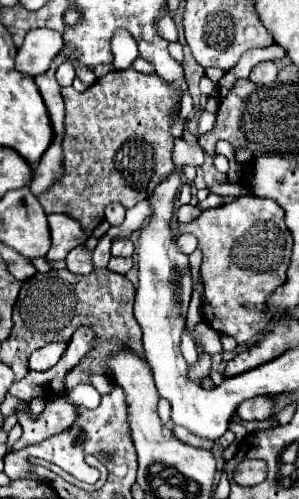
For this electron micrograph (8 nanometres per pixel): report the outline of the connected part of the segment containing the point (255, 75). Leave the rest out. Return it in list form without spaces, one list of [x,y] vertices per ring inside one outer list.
[[[267,60],[267,62],[259,62],[259,64],[251,70],[249,80],[251,80],[251,82],[255,82],[257,86],[265,86],[265,84],[275,82],[277,74],[279,74],[277,64],[275,64],[275,62],[271,62],[271,60]]]

